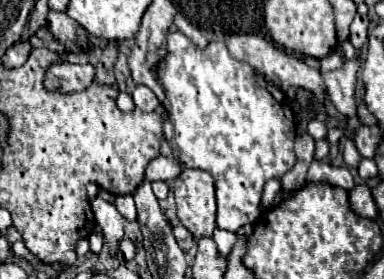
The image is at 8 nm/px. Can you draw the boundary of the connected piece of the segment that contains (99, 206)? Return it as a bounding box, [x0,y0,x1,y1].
[92,198,124,256]

